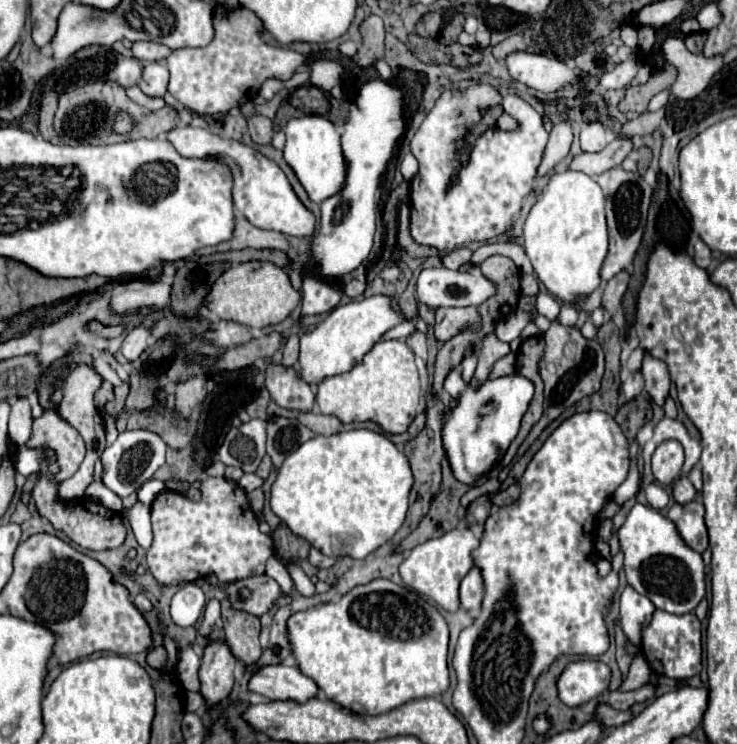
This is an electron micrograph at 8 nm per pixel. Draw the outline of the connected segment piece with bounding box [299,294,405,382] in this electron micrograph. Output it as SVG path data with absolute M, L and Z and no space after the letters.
M375 294L333 308L329 316L313 332L301 336L301 354L299 354L301 376L307 382L321 382L323 378L351 370L381 340L381 336L387 330L405 320L403 314L393 308L393 300L395 296Z

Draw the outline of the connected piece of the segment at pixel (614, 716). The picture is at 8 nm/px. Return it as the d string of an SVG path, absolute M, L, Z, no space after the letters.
M597 704L595 706L595 716L599 716L609 728L619 728L619 726L623 726L623 724L627 724L635 718L635 714L631 710L619 712L619 710L613 710L607 704Z

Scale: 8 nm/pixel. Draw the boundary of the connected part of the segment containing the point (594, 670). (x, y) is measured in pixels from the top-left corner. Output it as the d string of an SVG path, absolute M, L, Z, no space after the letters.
M599 660L571 662L557 682L559 698L569 708L585 706L609 690L609 680L611 670Z

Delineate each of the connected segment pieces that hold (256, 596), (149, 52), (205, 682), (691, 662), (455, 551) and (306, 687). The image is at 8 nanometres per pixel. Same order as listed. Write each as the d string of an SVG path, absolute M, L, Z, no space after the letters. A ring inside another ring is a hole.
M251 576L229 586L229 600L233 608L263 616L283 596L279 584L269 576Z
M135 42L131 50L133 50L133 56L141 62L157 62L171 54L167 46L157 44L157 42Z
M211 640L205 646L199 680L201 680L201 694L207 704L221 702L233 690L233 670L235 670L235 656L225 640Z
M657 610L651 618L651 624L643 632L643 644L641 644L641 654L649 662L651 670L675 680L691 678L701 672L701 622L693 612L689 614L669 614L663 610Z
M455 528L451 532L445 532L439 538L433 538L433 540L427 540L425 544L415 546L409 558L401 562L399 574L409 588L431 598L443 610L455 612L459 610L459 580L463 580L463 576L473 568L471 552L477 546L479 546L479 540L473 536L469 528Z
M293 657L280 664L261 666L249 680L249 690L269 698L269 700L297 700L307 702L317 694L317 684L303 676Z

